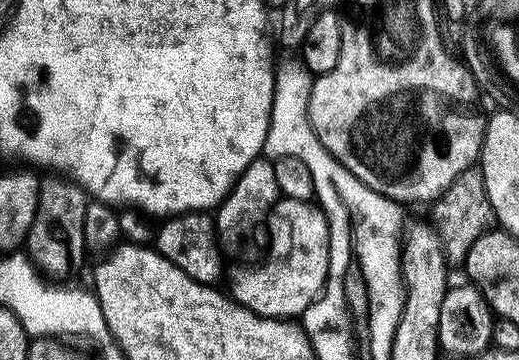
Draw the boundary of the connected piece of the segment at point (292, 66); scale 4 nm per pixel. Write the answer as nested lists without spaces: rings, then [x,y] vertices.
[[[302,60],[283,61],[276,64],[273,69],[275,77],[275,90],[273,91],[273,103],[271,104],[271,118],[269,127],[265,135],[263,153],[268,158],[296,157],[309,167],[309,175],[313,175],[315,184],[315,197],[323,193],[339,193],[343,201],[347,201],[347,209],[350,213],[350,230],[355,229],[355,225],[378,225],[384,219],[391,219],[395,213],[396,206],[390,197],[382,197],[377,191],[373,191],[357,175],[353,175],[340,163],[334,155],[317,139],[313,131],[311,121],[307,117],[307,100],[311,94],[311,83],[313,75],[307,70]]]

